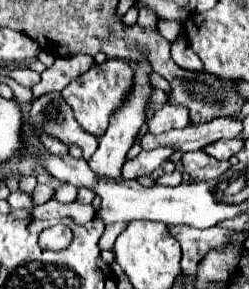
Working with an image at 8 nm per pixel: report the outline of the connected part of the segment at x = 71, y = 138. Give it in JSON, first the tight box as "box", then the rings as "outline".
{"box":[29,91,99,161],"outline":[[[61,91],[45,93],[33,99],[29,109],[29,123],[37,135],[49,133],[57,137],[63,145],[81,147],[85,161],[89,161],[89,157],[99,147],[99,137],[91,135],[89,131],[83,131],[83,127],[73,117],[73,109],[69,109],[69,103],[63,99]]]}

